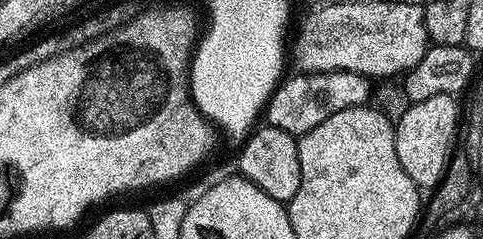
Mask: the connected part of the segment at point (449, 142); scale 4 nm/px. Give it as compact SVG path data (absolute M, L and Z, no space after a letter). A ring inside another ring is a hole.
M431 95L431 99L406 104L401 118L396 118L395 151L399 151L399 163L422 191L437 189L455 152L457 101L454 95Z

